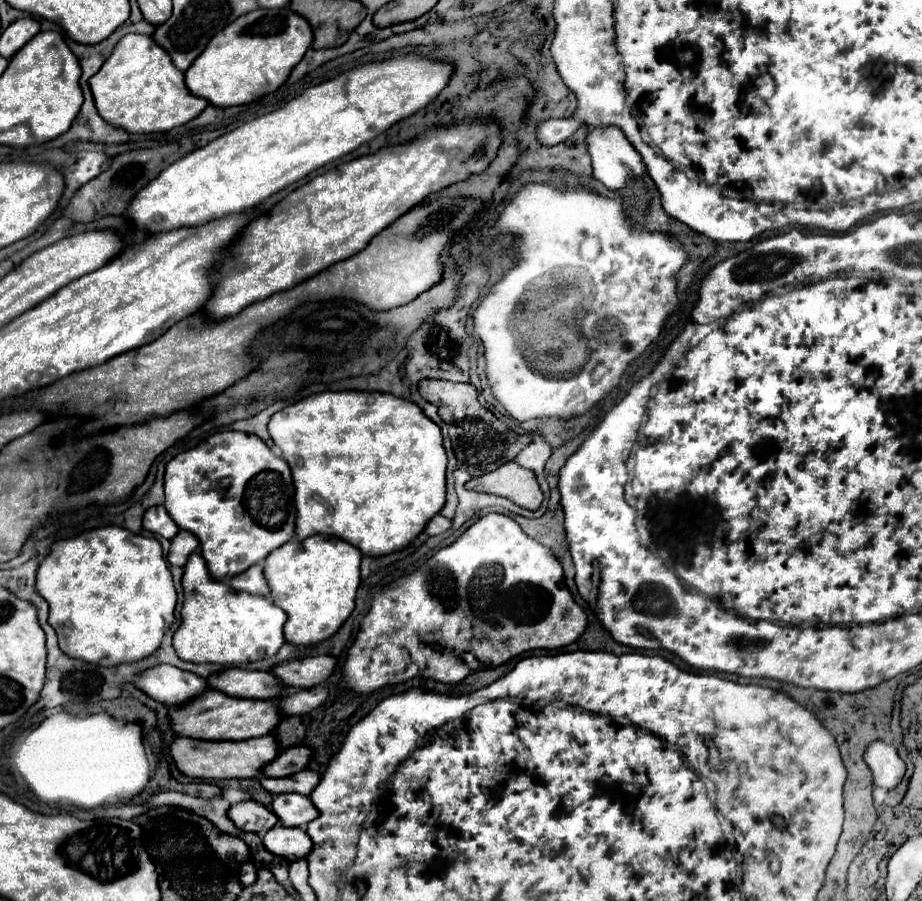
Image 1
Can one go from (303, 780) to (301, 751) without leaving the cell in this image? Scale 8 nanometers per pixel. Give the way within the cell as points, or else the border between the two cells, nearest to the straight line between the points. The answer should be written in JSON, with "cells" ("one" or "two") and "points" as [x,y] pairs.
{"cells":"two","points":[[261,776],[269,778],[289,777],[289,774],[294,774],[298,771],[303,771],[305,768],[307,768]]}

